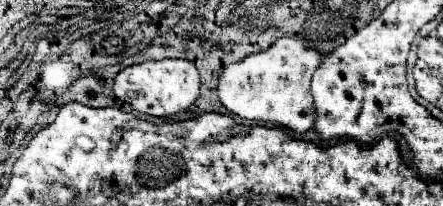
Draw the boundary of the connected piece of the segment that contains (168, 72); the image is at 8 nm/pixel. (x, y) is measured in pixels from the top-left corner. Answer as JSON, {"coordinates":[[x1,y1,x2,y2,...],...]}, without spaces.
{"coordinates":[[146,60,118,72,114,94,140,114,168,118,188,110,196,102,196,66,190,60]]}

